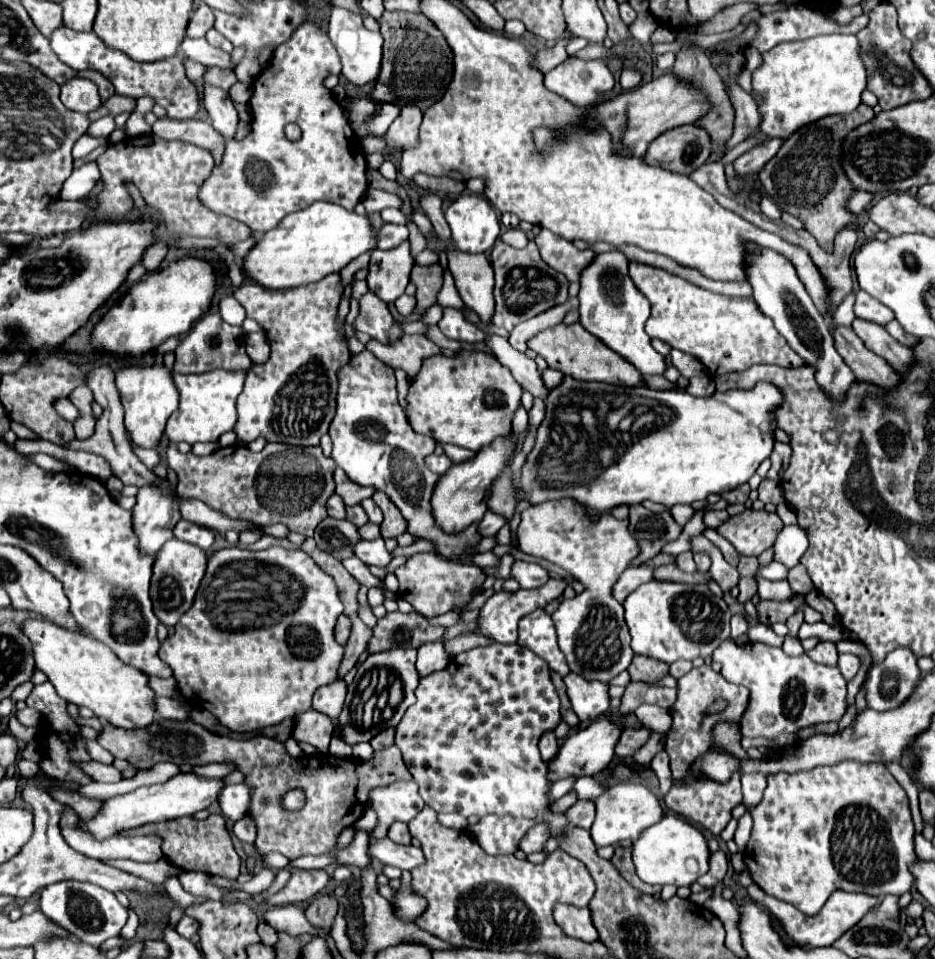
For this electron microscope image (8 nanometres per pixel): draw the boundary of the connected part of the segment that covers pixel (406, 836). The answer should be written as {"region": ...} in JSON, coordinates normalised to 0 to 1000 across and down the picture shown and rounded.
{"region":[[[420,858],[416,862],[416,873],[422,877],[422,879],[439,881],[440,880],[440,869],[435,864],[435,858]]]}

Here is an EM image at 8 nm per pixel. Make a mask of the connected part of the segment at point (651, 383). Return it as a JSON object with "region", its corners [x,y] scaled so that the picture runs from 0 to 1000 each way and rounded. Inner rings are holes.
{"region":[[[688,391],[688,395],[690,395],[691,401],[698,406],[713,407],[724,405],[722,399],[717,398],[709,391]]]}

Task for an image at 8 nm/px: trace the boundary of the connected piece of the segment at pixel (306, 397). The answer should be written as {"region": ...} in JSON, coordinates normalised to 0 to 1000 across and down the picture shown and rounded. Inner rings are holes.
{"region":[[[354,285],[322,301],[290,303],[279,301],[273,295],[251,301],[251,312],[262,320],[264,331],[273,333],[283,343],[290,360],[288,376],[266,385],[262,404],[253,416],[253,441],[249,449],[258,464],[283,456],[286,460],[328,466],[341,464],[343,454],[350,452],[352,439],[358,431],[358,387],[373,376],[373,364],[365,356],[358,339],[365,306],[367,299],[363,285]]]}

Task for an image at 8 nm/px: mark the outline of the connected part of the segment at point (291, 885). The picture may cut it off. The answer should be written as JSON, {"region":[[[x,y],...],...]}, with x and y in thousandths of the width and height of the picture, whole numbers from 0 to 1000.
{"region":[[[313,906],[311,917],[307,923],[283,937],[283,946],[296,946],[296,944],[309,944],[309,942],[326,942],[339,931],[343,931],[350,921],[352,921],[350,908],[324,908],[324,906]]]}

